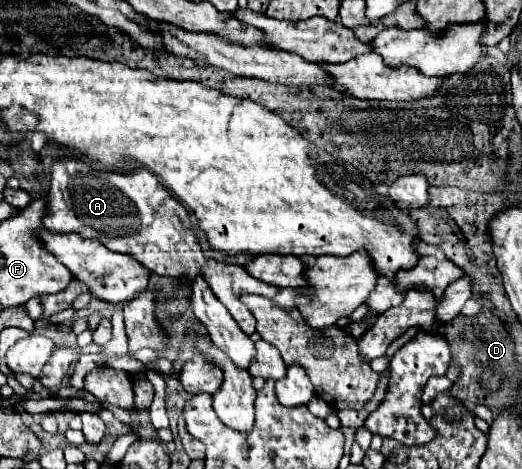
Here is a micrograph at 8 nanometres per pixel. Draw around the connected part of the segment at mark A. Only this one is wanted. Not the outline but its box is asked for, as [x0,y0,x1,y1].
[43,158,313,334]

